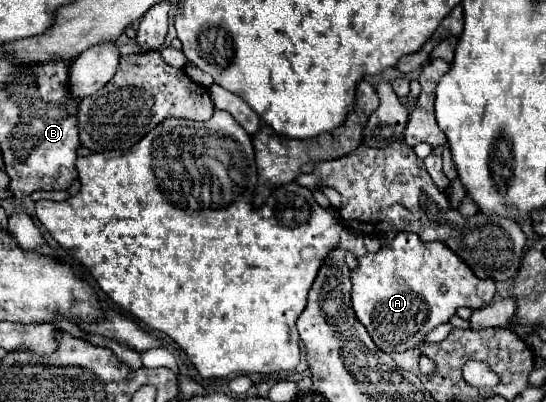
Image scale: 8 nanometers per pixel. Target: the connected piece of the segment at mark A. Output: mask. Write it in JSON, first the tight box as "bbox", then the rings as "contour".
{"bbox":[352,232,494,354],"contour":[[[398,232],[388,246],[360,256],[360,266],[352,272],[354,314],[374,344],[388,354],[416,348],[430,330],[446,324],[460,306],[478,310],[490,304],[494,292],[494,280],[476,278],[446,244],[424,242],[412,232]]]}

